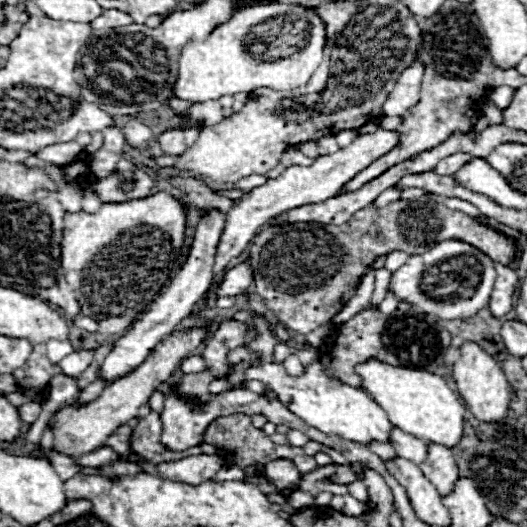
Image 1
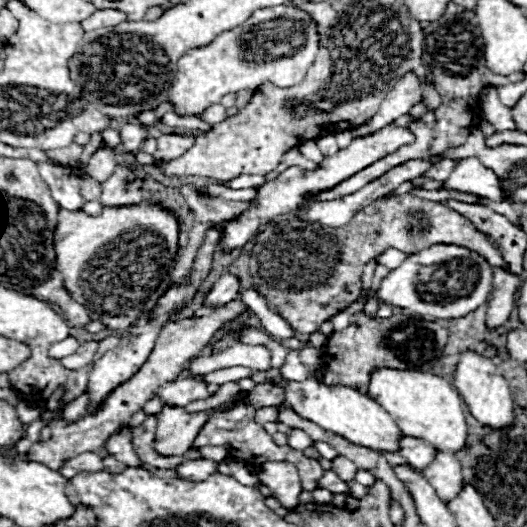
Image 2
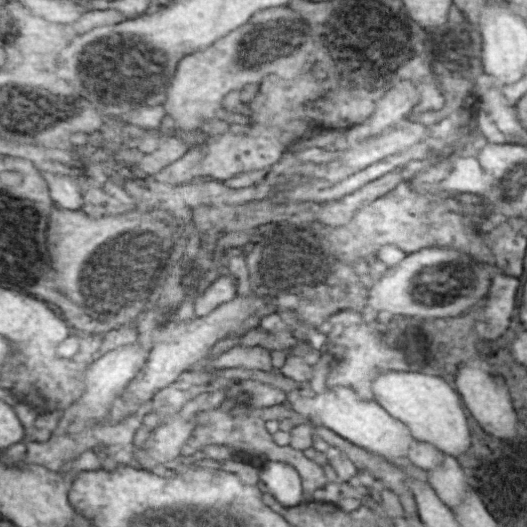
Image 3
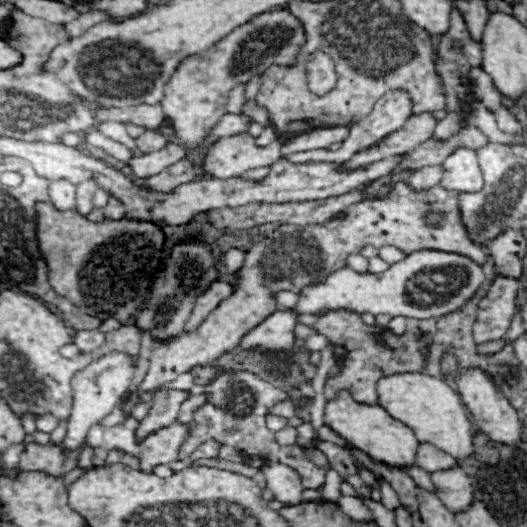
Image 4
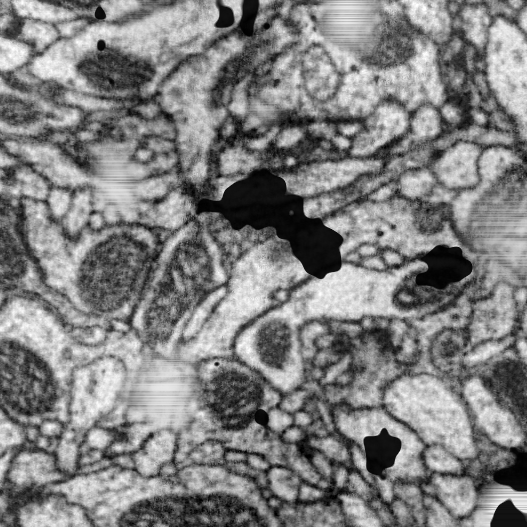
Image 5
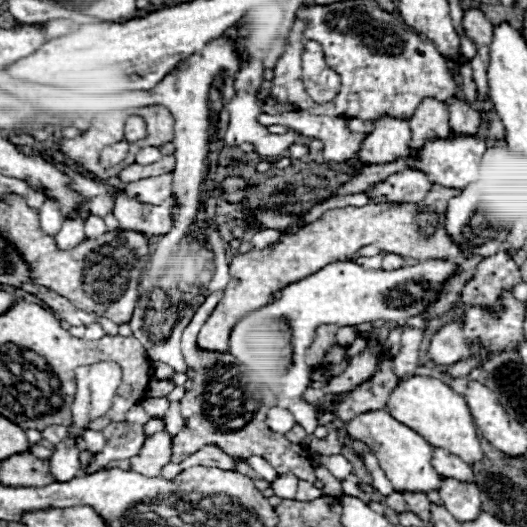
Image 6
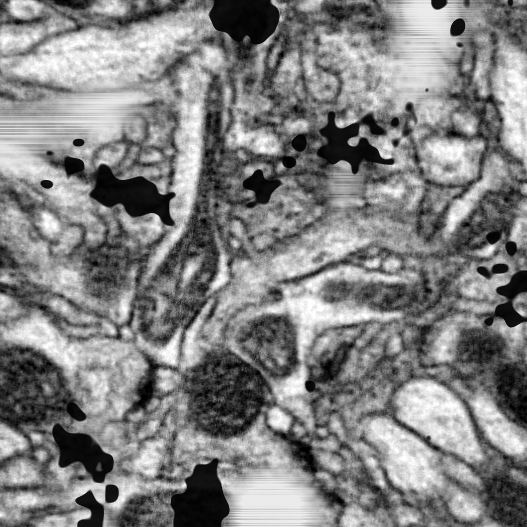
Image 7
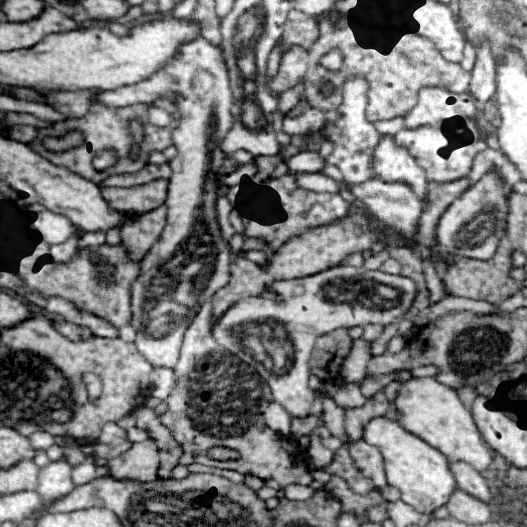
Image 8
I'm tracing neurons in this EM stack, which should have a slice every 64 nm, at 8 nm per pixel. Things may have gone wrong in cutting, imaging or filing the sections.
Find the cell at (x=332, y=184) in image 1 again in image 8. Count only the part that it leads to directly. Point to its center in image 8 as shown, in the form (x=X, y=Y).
(x=436, y=107)

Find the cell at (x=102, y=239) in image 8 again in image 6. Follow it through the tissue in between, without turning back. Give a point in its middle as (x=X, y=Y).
(x=96, y=226)

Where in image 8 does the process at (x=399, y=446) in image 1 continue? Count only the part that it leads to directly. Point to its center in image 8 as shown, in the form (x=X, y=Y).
(x=470, y=481)

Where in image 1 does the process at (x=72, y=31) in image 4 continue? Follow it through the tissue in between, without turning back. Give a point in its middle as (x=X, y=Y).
(x=111, y=19)

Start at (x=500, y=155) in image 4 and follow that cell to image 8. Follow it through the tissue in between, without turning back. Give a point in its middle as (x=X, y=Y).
(x=471, y=228)

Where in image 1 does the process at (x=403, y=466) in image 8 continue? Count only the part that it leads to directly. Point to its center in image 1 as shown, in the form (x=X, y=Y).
(x=335, y=408)

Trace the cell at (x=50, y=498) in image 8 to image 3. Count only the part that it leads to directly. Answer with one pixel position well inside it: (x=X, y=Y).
(x=104, y=382)

